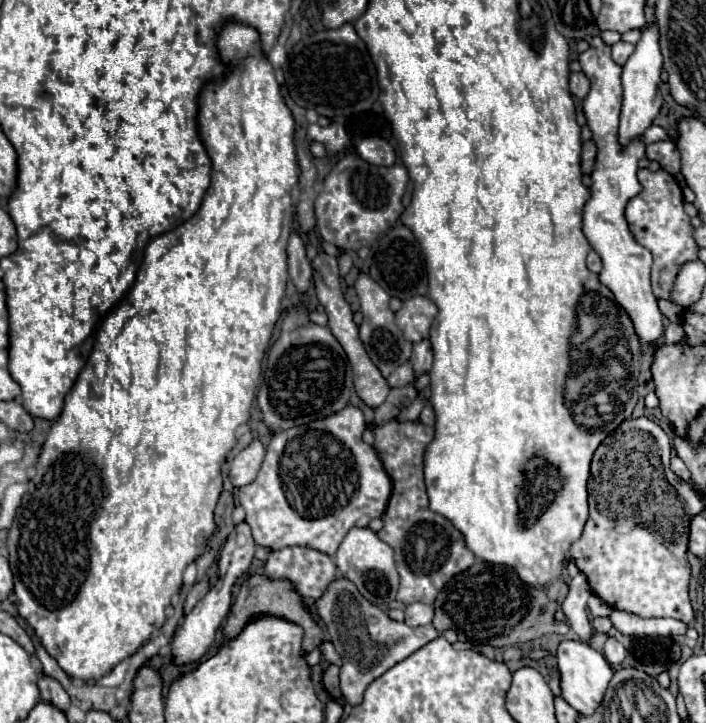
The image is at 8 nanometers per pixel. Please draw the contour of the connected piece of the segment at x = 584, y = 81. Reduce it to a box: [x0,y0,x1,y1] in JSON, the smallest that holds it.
[570,72,590,98]

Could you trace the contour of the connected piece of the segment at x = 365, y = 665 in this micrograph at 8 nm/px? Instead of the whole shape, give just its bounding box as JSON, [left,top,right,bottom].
[316,576,440,706]

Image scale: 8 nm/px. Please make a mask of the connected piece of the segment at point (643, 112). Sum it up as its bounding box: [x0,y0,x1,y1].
[620,24,662,144]

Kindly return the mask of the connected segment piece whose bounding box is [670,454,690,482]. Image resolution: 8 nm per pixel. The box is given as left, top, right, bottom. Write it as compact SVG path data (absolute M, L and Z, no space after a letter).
M674 454L672 456L672 460L670 460L670 468L674 470L674 474L676 476L680 476L682 480L686 480L686 482L690 482L690 472L688 472L688 468L686 468L686 464Z

